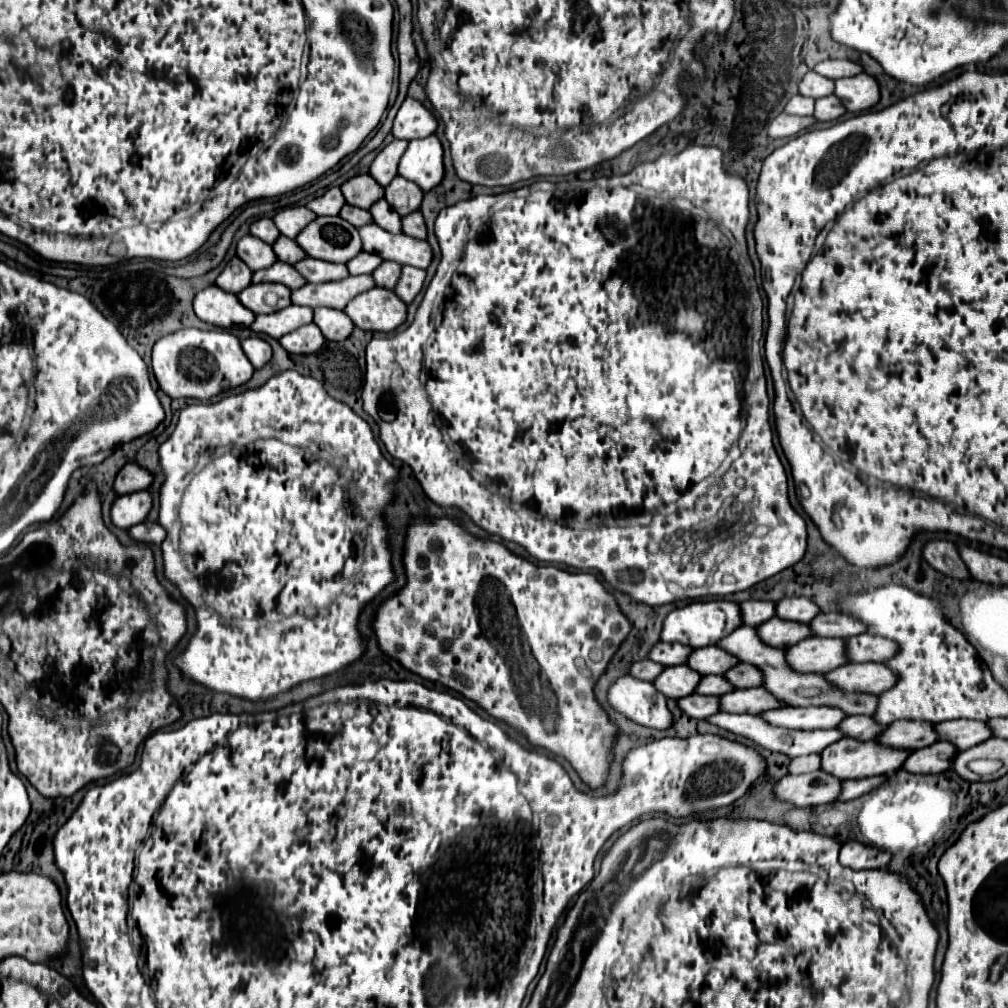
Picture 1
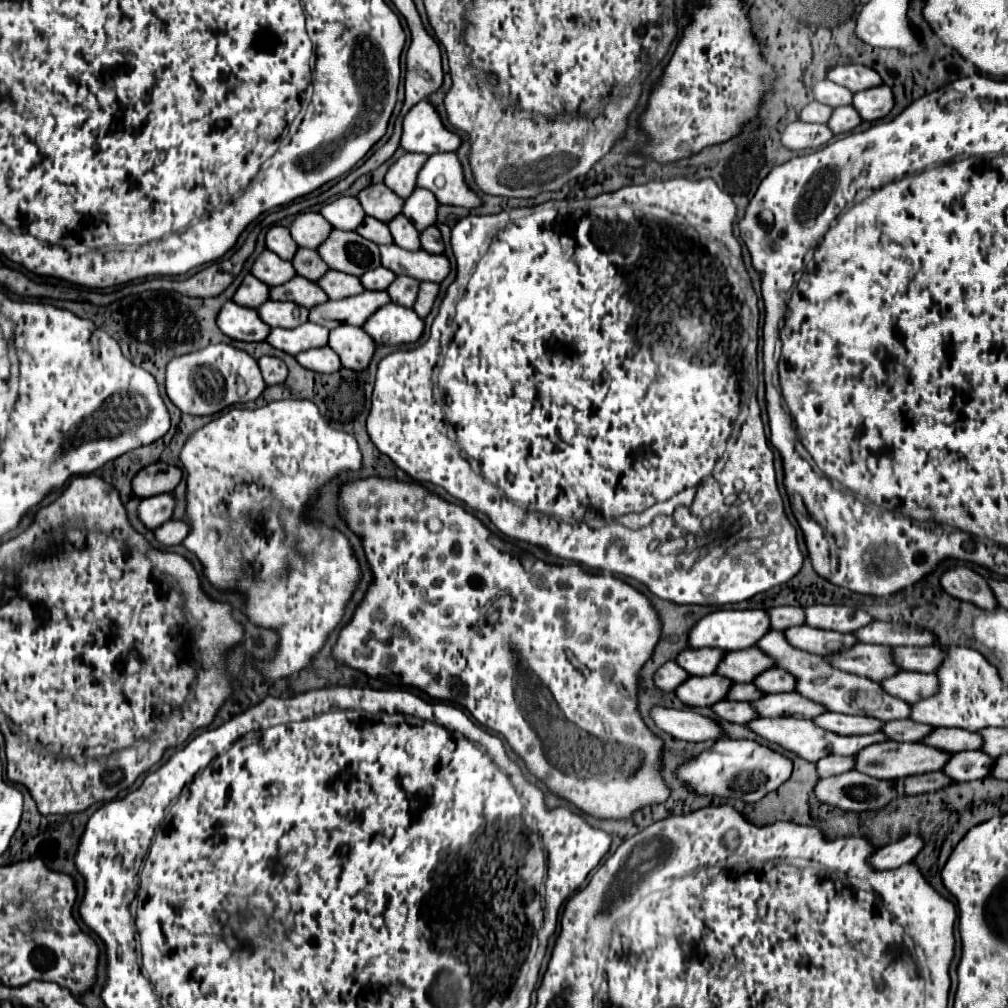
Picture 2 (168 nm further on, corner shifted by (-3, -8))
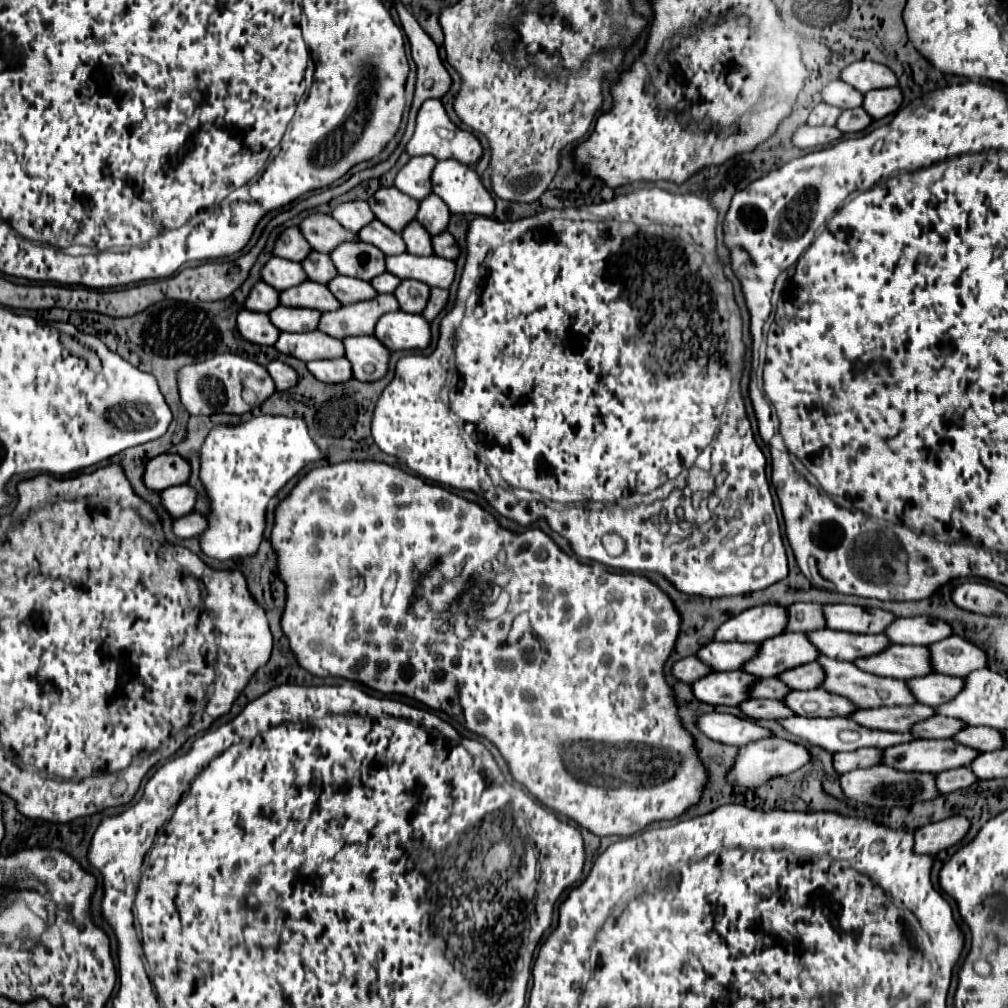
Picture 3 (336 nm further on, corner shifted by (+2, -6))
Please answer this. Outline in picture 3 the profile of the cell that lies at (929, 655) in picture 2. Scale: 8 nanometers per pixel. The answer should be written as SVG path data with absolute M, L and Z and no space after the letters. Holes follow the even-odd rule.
M959 636L935 642L929 646L929 650L935 672L943 672L949 676L967 676L973 670L987 668L987 654Z

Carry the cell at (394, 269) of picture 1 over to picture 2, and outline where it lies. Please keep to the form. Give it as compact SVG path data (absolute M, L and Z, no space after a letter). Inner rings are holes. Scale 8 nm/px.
M396 276L396 280L388 286L388 294L392 298L392 302L412 308L414 300L416 300L416 292L418 292L418 280L410 278L410 276Z

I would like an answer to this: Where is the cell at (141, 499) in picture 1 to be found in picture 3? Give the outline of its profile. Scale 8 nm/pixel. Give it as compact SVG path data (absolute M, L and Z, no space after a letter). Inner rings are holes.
M181 484L181 486L171 486L163 490L161 498L163 498L165 512L169 512L175 518L181 518L193 512L195 502L197 502L197 492L189 484Z

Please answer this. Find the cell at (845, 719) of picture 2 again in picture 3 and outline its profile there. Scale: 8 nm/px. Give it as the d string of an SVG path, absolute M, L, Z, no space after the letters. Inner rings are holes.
M911 704L911 706L881 706L881 708L869 708L869 710L857 710L857 714L851 714L855 722L877 728L877 730L889 730L889 732L909 732L917 722L923 722L927 718L935 716L935 708L925 704Z

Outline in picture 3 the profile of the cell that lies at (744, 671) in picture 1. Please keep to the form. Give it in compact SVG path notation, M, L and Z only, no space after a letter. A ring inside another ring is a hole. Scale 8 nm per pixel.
M811 662L811 664L803 664L799 668L791 668L783 672L781 680L793 690L811 690L823 684L823 676L825 676L825 670L821 668L821 664Z

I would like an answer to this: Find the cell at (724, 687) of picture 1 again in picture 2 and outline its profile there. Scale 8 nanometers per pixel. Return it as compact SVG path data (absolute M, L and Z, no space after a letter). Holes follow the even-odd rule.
M732 684L726 694L726 700L752 702L752 700L758 700L758 696L760 696L760 690L754 684Z

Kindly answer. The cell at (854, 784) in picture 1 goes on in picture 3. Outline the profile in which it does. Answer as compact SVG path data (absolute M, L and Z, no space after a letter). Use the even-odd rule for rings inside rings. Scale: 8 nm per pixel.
M965 766L965 768L955 768L955 770L947 770L937 774L937 786L943 794L967 788L971 784L975 784L979 778Z

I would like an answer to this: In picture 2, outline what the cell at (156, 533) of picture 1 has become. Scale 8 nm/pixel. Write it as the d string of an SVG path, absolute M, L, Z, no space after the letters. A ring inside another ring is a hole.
M168 520L166 524L154 530L154 536L162 546L180 544L186 534L188 534L188 524L184 524L182 520Z

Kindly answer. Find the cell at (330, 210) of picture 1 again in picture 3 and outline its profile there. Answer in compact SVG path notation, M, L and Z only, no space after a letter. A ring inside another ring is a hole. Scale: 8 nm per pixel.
M363 200L341 204L331 212L331 216L351 232L359 232L363 226L367 226L369 222L375 220L375 214L371 212L369 204Z

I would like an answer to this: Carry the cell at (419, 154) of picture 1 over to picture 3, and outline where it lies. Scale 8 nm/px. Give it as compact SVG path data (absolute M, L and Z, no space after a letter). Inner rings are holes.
M441 160L433 170L433 194L437 194L453 214L491 216L495 200L483 186L477 172L457 160Z

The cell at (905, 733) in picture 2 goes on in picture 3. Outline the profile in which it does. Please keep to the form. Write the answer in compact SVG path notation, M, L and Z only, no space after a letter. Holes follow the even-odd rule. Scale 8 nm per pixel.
M935 714L933 718L929 718L927 722L919 722L919 726L913 726L913 734L917 738L953 738L957 732L961 732L967 724L959 718L951 718L951 716L941 716Z

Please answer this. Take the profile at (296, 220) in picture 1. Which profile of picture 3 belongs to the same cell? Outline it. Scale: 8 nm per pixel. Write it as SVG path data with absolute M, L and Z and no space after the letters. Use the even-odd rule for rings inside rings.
M311 214L303 220L301 232L305 234L307 242L317 252L331 252L343 242L357 242L359 236L343 228L333 216L327 214Z

